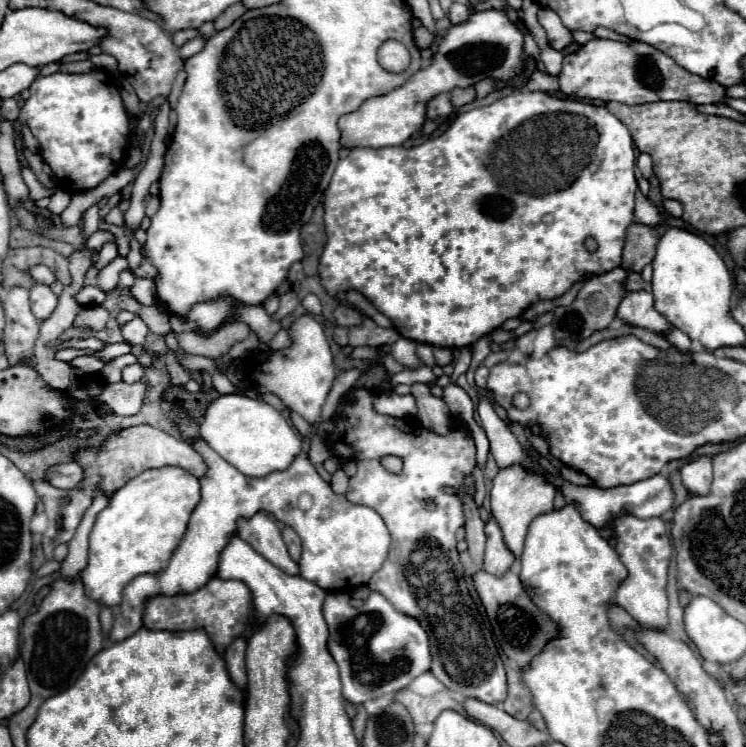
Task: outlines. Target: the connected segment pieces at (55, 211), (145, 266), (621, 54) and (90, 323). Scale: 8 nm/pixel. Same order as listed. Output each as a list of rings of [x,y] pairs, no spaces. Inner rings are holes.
[[[59,189],[53,197],[51,197],[51,203],[49,203],[49,213],[51,215],[61,215],[63,213],[63,209],[69,205],[69,201],[71,201],[71,195],[67,193],[67,191],[63,191],[63,189]]]
[[[143,259],[143,261],[139,263],[139,267],[135,267],[135,269],[129,267],[129,271],[131,271],[133,277],[147,277],[147,279],[155,279],[155,277],[157,277],[157,269],[155,269],[147,259]]]
[[[591,39],[575,53],[565,55],[561,73],[557,75],[559,89],[569,97],[619,101],[625,105],[641,105],[649,101],[689,101],[689,103],[719,103],[725,99],[725,87],[693,75],[679,67],[671,57],[643,41],[613,41]]]
[[[97,305],[97,307],[83,307],[79,313],[77,313],[77,319],[73,321],[75,325],[73,327],[79,327],[79,329],[93,329],[93,331],[99,331],[105,327],[105,319],[109,317],[109,313]]]

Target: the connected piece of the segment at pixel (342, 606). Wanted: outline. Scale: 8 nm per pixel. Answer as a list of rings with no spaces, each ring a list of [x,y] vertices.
[[[371,591],[359,609],[349,605],[347,593],[327,593],[325,623],[329,627],[329,653],[341,669],[343,697],[353,705],[397,693],[431,667],[429,637],[425,629],[417,619],[399,613],[377,591]]]

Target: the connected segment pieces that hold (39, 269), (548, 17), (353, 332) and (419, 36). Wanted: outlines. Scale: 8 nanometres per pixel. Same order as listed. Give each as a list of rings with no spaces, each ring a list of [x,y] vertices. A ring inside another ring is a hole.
[[[33,265],[27,269],[27,273],[37,281],[37,283],[45,283],[45,285],[51,285],[55,281],[55,275],[49,267],[45,265]]]
[[[547,7],[539,9],[539,23],[545,27],[547,31],[547,39],[549,39],[549,45],[557,51],[563,51],[573,39],[571,39],[571,31],[561,23],[559,15]]]
[[[363,319],[361,327],[349,329],[349,345],[359,347],[359,345],[369,345],[369,347],[381,347],[381,345],[393,345],[399,339],[399,333],[391,329],[377,327],[373,319]]]
[[[417,27],[415,29],[415,43],[417,43],[419,49],[429,49],[435,41],[437,41],[437,35],[435,33],[427,31],[425,27]]]

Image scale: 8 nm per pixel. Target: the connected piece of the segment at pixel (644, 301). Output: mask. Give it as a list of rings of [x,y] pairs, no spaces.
[[[633,291],[627,293],[617,309],[617,317],[633,327],[643,327],[653,333],[665,333],[671,323],[653,309],[653,293]]]

